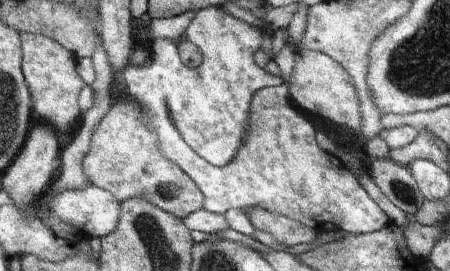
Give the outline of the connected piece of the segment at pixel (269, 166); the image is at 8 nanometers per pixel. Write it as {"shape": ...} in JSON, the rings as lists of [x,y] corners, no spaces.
{"shape":[[[149,62],[143,66],[130,64],[122,72],[122,76],[124,76],[124,92],[142,106],[142,116],[144,116],[146,126],[154,130],[160,140],[162,156],[174,162],[198,186],[204,196],[202,209],[207,212],[224,215],[231,209],[245,211],[246,208],[262,208],[262,210],[268,210],[270,214],[280,214],[304,226],[312,226],[317,233],[342,230],[344,233],[351,234],[372,233],[390,223],[388,216],[370,198],[358,180],[354,178],[354,174],[348,172],[348,168],[336,156],[325,152],[318,146],[315,138],[316,129],[311,124],[310,118],[306,118],[305,113],[300,114],[296,110],[289,97],[288,85],[264,88],[254,94],[249,114],[248,132],[242,140],[242,146],[236,158],[228,162],[226,166],[216,167],[198,156],[182,140],[179,130],[176,130],[170,118],[170,112],[166,108],[166,92],[164,92],[164,86],[160,84],[158,68],[152,68],[152,63]]]}

